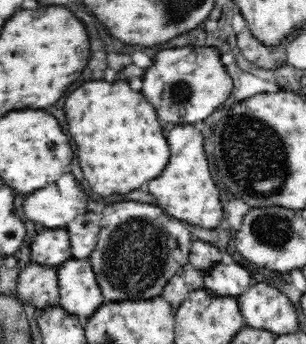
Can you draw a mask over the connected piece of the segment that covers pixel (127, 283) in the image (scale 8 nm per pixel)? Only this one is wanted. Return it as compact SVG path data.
M121 201L107 205L103 211L97 245L88 257L105 301L139 301L161 296L169 279L182 265L189 263L189 245L193 238L194 231L190 225L179 220L173 221L159 207L139 201Z

